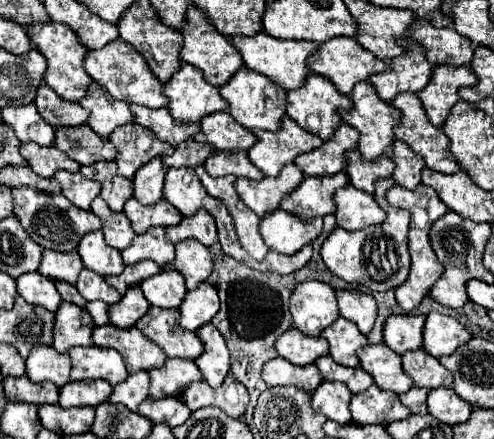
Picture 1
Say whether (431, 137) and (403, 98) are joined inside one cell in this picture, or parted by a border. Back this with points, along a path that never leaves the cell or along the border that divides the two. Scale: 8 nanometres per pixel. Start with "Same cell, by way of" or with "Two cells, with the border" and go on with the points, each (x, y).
Same cell, by way of (418, 121)

